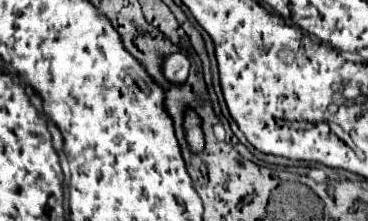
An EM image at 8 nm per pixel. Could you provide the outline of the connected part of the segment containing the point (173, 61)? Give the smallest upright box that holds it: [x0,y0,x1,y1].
[161,53,189,85]

